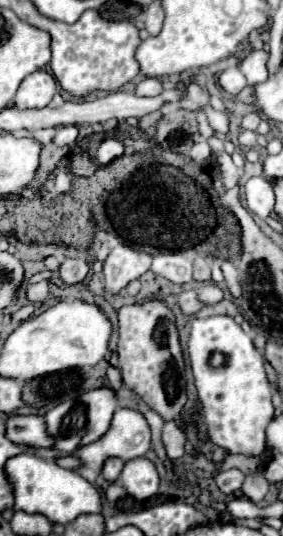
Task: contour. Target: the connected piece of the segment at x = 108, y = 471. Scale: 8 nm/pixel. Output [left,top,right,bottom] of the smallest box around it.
[101,458,125,482]

